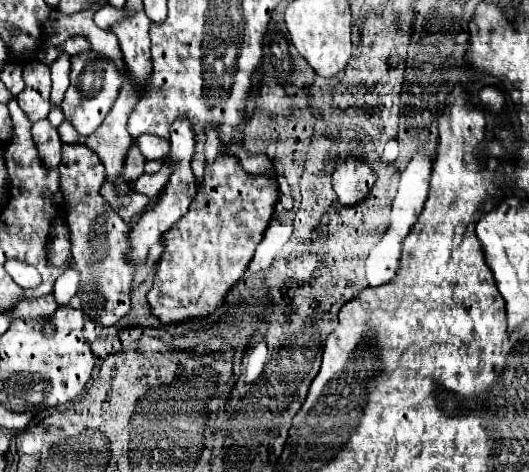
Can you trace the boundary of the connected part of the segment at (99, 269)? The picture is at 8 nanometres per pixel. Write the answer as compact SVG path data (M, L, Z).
M64 145L62 147L62 163L60 163L60 183L66 193L66 223L70 225L70 237L74 241L74 253L72 261L74 267L80 273L80 285L78 285L78 297L80 297L80 309L88 313L94 321L102 323L104 327L116 325L128 311L130 311L130 291L132 291L132 279L134 279L134 265L126 261L126 249L130 249L130 225L124 223L116 211L106 203L106 199L100 195L100 185L106 179L106 173L102 169L102 163L86 145Z

